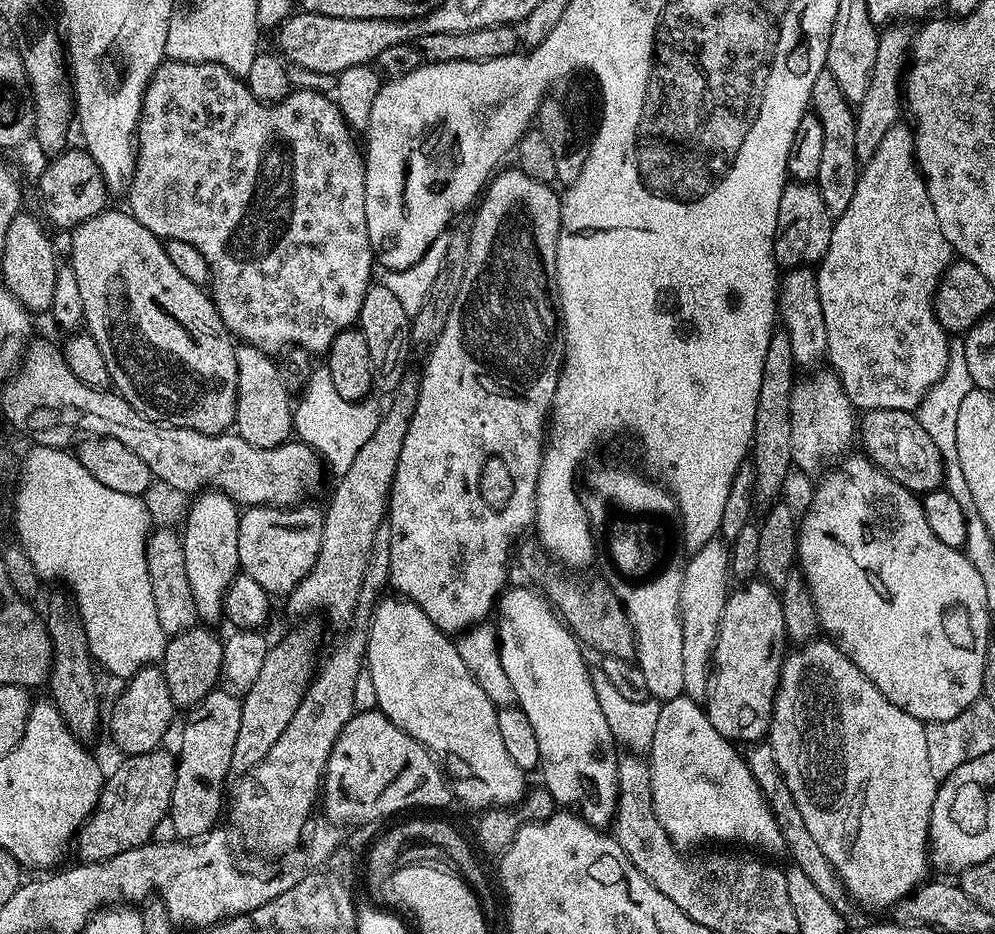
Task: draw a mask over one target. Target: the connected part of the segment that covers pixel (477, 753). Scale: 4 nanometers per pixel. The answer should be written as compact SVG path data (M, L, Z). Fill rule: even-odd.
M391 595L377 600L367 628L366 670L373 679L377 709L436 757L457 801L461 800L477 810L519 805L526 796L526 774L514 766L502 743L496 717L497 705L486 698L486 690L478 686L474 674L470 674L466 662L462 662L462 654L458 654L449 633L441 632L438 626L434 626L434 622L430 622L430 618L426 618L424 611L414 602Z

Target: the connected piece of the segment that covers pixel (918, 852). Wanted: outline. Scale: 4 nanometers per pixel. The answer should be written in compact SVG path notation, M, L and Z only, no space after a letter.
M817 638L811 640L809 644L801 644L793 647L791 651L785 655L784 665L780 667L780 688L776 691L774 698L774 706L772 707L772 721L768 727L766 743L774 750L774 758L778 762L778 770L782 774L782 778L786 782L786 786L790 790L790 794L794 798L794 802L798 802L798 810L802 813L802 822L806 822L806 830L810 830L814 842L818 842L818 847L822 850L822 854L826 854L826 858L830 862L830 866L834 866L834 870L839 874L840 881L844 884L844 889L848 891L849 897L853 901L856 900L864 908L892 908L895 909L901 900L905 900L911 892L923 883L925 883L927 872L930 872L930 861L928 859L928 827L930 826L930 814L934 806L934 798L936 797L936 789L938 781L930 774L929 758L926 755L926 728L925 721L914 718L910 714L906 714L906 710L902 710L898 706L894 706L894 702L890 702L886 698L886 694L882 694L882 690L878 690L878 686L874 686L874 682L870 682L870 678L866 678L866 674L862 674L862 670L858 670L858 666L854 666L854 662L850 662L850 658L846 658L846 654L842 654L842 650L837 644L833 644L827 638Z

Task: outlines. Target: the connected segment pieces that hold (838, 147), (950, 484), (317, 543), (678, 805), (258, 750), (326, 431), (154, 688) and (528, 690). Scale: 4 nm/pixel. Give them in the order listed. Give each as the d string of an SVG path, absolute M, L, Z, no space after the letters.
M823 72L818 74L818 79L814 81L814 90L812 91L811 111L822 122L822 135L825 140L822 141L822 163L818 166L818 174L814 184L819 188L822 196L822 202L825 203L826 210L832 217L840 216L850 206L850 198L854 198L856 189L856 178L858 175L858 161L856 151L854 150L854 128L856 126L856 114L853 105L838 90L838 82L834 82L834 74Z
M956 338L948 345L948 361L946 370L938 382L922 398L922 402L915 410L915 415L922 424L926 433L930 434L931 441L941 452L944 459L944 481L949 494L958 500L966 510L972 508L970 486L966 486L966 474L962 474L962 466L958 462L958 406L962 406L966 394L974 387L970 378L970 370L966 370L966 354L964 353L963 339Z
M309 502L287 508L248 506L241 511L238 526L238 562L243 575L254 578L262 590L284 598L310 574L318 550L322 550L324 512Z
M686 695L679 696L673 700L663 701L660 706L660 713L658 714L658 727L654 729L654 742L646 756L648 769L650 770L650 786L652 787L652 805L654 806L654 814L662 826L662 830L666 830L666 834L672 839L672 843L677 846L696 844L699 840L704 839L729 840L732 844L745 844L745 846L748 847L745 849L755 850L757 853L763 854L765 857L776 858L772 856L776 856L779 852L783 853L785 851L782 830L778 826L778 822L774 818L774 814L770 810L770 806L766 802L766 798L758 786L754 774L750 774L745 757L741 755L741 753L739 756L739 754L736 753L736 748L737 745L733 743L733 741L726 739L722 734L718 734L718 730L714 730L714 726L710 726L710 718L708 717L707 711L705 711L697 701L691 700L691 698Z
M314 620L301 624L304 625L290 631L277 645L275 643L269 647L258 678L243 693L240 706L242 717L231 759L233 775L248 773L269 753L270 747L274 746L297 712L304 691L311 683L316 666L314 654L320 644L322 630Z
M326 364L317 365L313 369L300 398L293 411L293 431L297 439L315 449L327 467L336 472L335 475L344 475L354 462L355 455L378 428L378 422L383 416L381 405L372 402L367 409L365 403L339 397Z
M149 666L138 670L120 692L120 697L112 704L112 713L106 716L106 732L124 751L125 757L141 756L147 752L157 751L172 724L172 715L178 712L176 704L170 698L170 686L166 686L164 669L160 666Z
M509 587L498 601L498 615L495 617L494 627L498 637L502 670L506 670L506 678L510 678L510 686L516 695L515 703L524 711L526 718L530 718L534 735L538 738L538 772L539 775L544 775L543 787L547 788L561 809L575 812L588 824L603 829L611 825L616 814L618 745L614 734L610 734L610 726L606 726L602 706L598 706L590 664L584 661L585 649L539 591L511 588Z

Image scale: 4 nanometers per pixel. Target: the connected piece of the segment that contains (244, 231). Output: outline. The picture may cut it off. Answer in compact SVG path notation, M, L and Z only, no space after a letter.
M165 59L154 73L142 102L140 125L136 127L136 172L126 193L127 211L132 213L146 230L168 240L190 242L208 263L210 295L216 305L224 327L237 341L254 346L269 354L280 354L292 345L300 345L311 354L327 353L342 330L353 327L360 319L362 298L374 283L374 253L370 234L366 230L366 178L364 177L364 152L356 145L342 114L336 110L331 95L312 88L297 87L295 91L276 103L264 103L252 96L241 77L220 64L191 64L188 61Z

